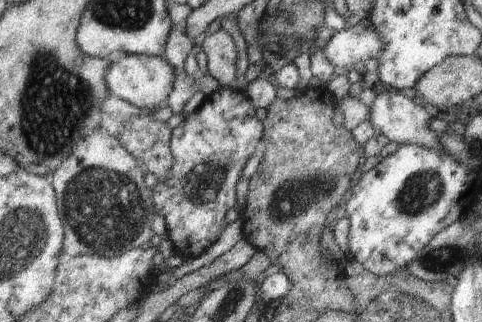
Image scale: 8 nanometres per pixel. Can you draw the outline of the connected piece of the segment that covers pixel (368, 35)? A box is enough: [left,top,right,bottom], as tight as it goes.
[323,19,383,66]

